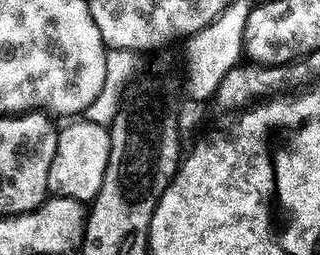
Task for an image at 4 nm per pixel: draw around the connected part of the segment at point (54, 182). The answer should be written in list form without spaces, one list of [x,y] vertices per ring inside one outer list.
[[[74,118],[67,124],[70,125],[59,131],[56,154],[52,166],[48,166],[48,193],[90,202],[100,190],[100,182],[104,182],[110,153],[110,129],[85,118]]]

